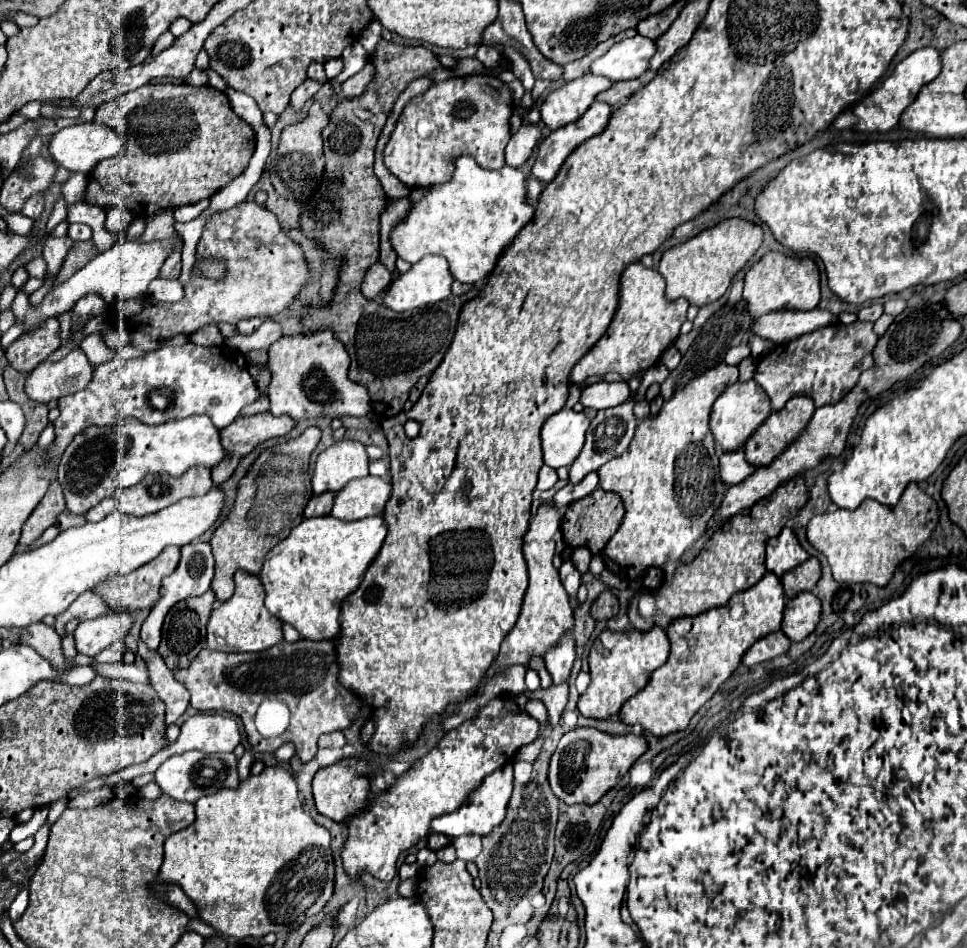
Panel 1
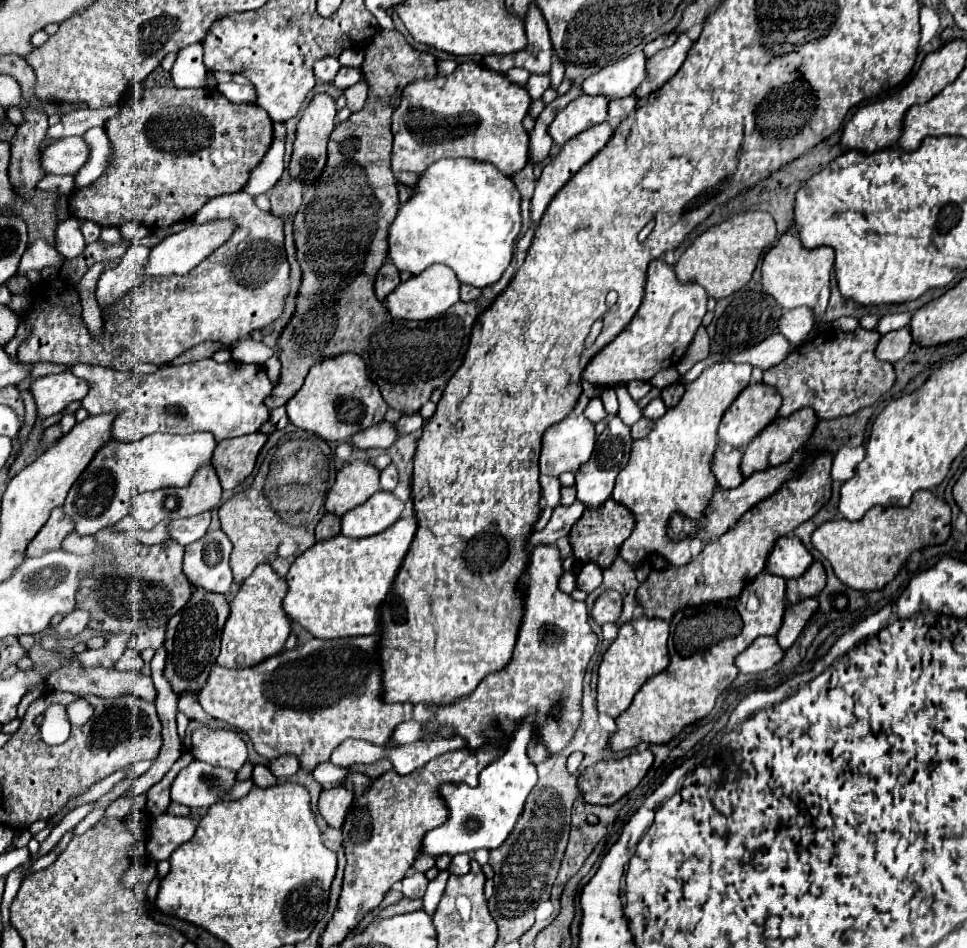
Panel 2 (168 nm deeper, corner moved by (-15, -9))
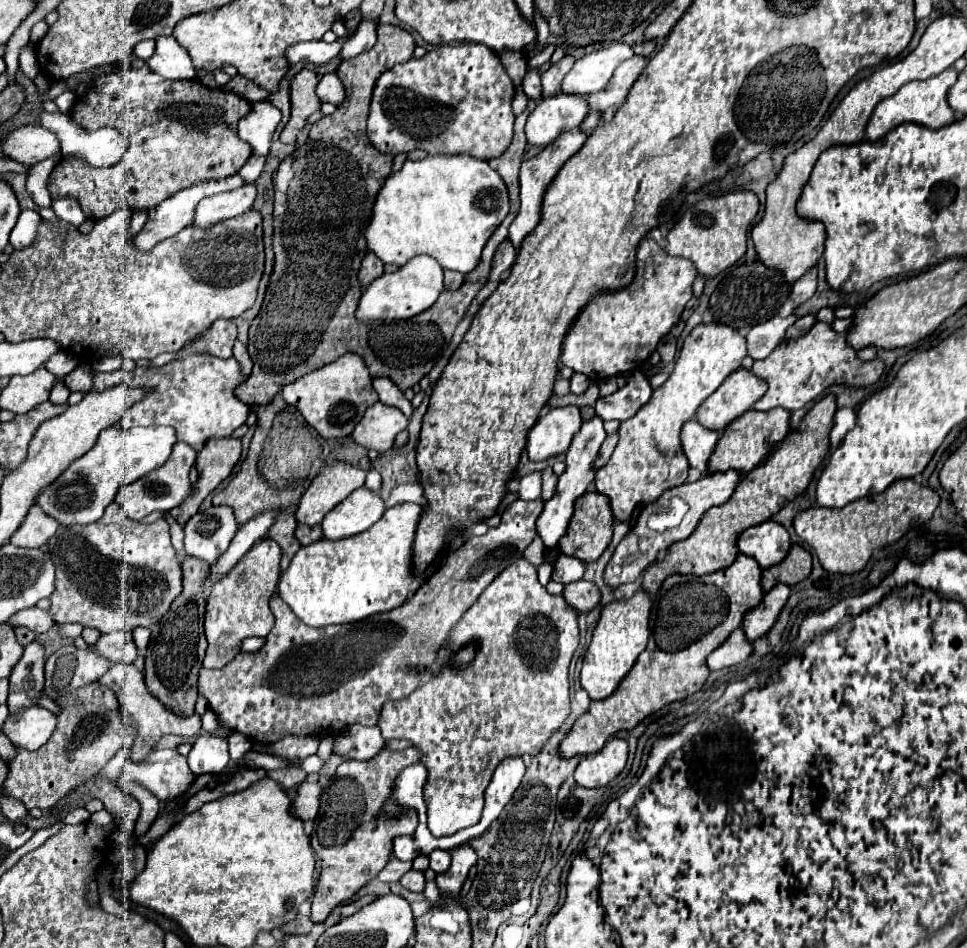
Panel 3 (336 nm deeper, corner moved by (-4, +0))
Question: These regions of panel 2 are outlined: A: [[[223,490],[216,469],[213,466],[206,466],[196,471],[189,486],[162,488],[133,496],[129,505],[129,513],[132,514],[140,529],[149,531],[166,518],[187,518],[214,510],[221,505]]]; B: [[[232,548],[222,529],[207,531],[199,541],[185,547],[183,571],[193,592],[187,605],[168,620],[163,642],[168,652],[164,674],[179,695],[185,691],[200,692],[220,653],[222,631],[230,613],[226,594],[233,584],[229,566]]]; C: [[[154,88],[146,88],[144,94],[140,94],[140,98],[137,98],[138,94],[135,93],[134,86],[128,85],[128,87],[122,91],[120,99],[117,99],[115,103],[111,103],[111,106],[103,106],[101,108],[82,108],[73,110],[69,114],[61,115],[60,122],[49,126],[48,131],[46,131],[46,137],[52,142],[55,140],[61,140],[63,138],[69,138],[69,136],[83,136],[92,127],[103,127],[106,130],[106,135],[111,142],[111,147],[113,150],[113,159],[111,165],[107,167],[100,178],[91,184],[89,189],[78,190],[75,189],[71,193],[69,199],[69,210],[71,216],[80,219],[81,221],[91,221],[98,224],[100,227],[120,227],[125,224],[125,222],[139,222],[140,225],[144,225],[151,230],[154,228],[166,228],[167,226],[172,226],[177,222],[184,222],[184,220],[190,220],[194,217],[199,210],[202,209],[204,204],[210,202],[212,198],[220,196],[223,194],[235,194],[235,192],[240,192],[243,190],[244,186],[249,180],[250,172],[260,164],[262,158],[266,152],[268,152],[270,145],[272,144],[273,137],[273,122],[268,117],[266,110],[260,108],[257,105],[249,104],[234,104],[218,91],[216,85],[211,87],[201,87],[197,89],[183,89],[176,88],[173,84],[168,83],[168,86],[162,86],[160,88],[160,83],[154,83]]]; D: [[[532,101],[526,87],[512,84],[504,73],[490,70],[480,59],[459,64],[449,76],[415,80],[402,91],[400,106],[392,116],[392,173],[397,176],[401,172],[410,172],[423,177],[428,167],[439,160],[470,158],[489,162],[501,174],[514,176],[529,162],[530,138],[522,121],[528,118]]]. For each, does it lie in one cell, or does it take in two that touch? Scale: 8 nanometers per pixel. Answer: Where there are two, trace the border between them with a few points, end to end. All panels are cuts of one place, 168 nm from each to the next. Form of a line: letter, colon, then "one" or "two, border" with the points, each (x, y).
A: one
B: two, border (193, 589), (203, 588), (225, 595)
C: two, border (134, 92), (120, 111), (102, 126)
D: one

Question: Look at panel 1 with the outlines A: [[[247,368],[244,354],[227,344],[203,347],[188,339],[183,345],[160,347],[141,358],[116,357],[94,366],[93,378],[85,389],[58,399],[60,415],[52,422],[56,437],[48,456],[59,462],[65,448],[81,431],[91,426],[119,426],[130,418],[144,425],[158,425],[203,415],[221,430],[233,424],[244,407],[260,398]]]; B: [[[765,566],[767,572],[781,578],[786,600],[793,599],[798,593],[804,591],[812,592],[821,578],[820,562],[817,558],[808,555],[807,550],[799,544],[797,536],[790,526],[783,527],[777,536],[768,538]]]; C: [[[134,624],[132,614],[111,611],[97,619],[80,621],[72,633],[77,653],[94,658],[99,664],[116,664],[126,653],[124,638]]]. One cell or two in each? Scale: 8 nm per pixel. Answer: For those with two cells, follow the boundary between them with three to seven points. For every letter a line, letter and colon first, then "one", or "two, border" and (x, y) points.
A: one
B: two, border (810, 556), (791, 568), (781, 578)
C: two, border (123, 640), (115, 640), (93, 657)

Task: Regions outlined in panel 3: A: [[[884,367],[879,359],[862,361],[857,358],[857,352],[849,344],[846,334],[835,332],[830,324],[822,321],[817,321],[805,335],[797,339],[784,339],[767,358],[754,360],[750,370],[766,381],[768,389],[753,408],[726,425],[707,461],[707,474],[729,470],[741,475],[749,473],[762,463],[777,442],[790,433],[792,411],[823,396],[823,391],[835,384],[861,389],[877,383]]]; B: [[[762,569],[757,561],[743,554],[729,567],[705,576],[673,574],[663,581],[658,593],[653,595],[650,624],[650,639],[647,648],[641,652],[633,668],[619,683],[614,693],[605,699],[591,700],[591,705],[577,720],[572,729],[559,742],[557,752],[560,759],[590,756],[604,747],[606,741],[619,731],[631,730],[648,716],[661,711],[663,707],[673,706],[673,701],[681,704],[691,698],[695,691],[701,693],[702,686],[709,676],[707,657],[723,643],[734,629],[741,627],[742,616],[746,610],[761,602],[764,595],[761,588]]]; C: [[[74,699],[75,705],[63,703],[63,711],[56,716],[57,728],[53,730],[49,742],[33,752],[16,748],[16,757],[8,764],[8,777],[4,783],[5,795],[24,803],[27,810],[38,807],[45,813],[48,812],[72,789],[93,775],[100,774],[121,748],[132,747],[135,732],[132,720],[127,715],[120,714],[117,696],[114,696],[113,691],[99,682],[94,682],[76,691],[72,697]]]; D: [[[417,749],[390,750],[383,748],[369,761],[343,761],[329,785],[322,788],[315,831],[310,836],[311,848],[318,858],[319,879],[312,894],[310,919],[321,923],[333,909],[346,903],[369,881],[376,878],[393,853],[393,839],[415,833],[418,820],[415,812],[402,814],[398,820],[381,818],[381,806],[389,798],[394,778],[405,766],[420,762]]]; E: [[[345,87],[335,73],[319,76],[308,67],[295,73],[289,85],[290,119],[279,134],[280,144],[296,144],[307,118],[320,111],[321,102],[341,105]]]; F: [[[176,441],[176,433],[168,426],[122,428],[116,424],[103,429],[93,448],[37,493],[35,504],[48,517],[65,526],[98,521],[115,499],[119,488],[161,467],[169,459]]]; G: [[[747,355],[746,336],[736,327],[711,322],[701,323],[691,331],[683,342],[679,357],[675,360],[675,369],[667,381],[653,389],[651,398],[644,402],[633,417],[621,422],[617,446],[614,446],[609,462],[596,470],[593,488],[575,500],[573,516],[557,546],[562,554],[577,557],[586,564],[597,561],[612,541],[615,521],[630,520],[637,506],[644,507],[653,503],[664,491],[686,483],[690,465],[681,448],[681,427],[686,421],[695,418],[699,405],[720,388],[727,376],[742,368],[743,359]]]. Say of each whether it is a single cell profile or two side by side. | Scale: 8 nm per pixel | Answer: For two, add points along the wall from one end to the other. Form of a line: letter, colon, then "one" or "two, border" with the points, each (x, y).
A: two, border (752, 408), (768, 410), (780, 406), (790, 412)
B: one
C: one
D: one
E: two, border (319, 76), (314, 91), (315, 95), (322, 101)
F: one
G: two, border (592, 488), (595, 488), (608, 498), (615, 520)

